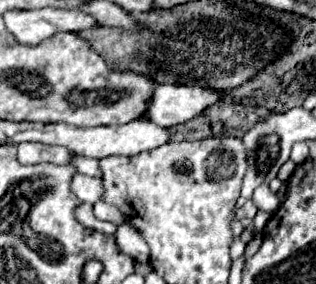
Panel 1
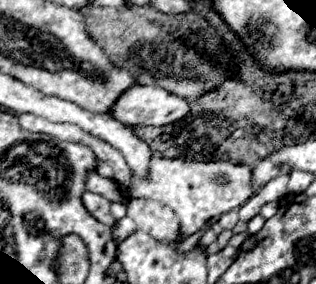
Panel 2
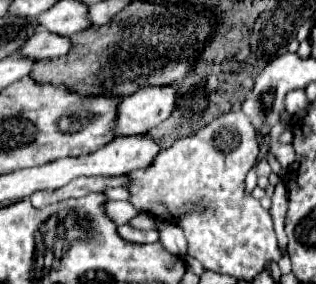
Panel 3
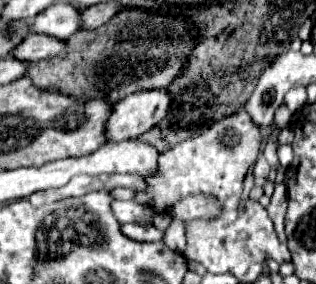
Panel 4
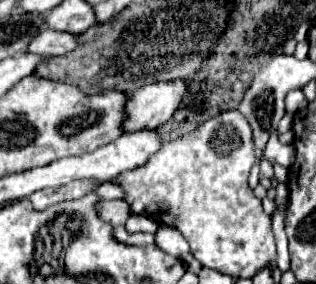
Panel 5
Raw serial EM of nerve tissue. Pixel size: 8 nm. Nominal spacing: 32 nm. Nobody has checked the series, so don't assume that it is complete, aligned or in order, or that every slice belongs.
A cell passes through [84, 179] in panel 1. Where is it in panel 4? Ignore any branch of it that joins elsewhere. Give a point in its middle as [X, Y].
[125, 211]

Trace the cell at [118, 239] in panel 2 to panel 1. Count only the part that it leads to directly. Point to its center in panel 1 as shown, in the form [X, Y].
[130, 243]

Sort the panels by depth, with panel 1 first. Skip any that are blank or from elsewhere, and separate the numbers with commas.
1, 5, 3, 4, 2

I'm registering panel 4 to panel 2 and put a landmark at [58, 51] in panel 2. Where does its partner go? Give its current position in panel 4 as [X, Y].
[24, 123]

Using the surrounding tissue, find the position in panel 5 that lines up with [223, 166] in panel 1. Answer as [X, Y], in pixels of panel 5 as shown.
[227, 140]

